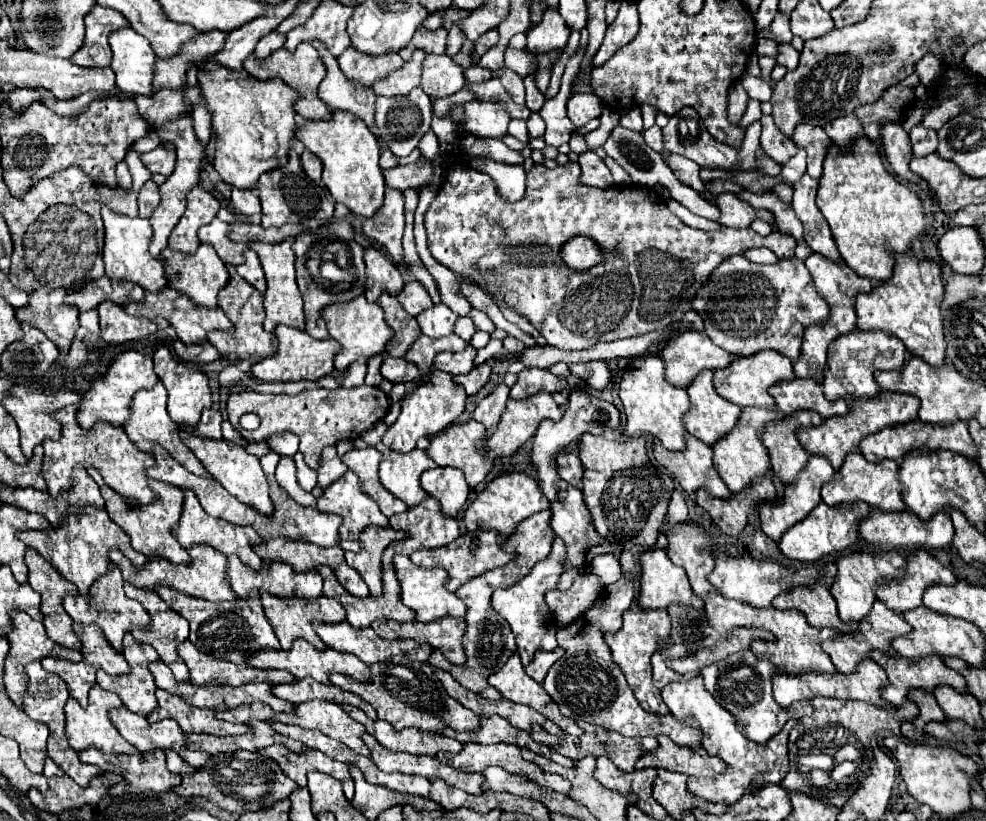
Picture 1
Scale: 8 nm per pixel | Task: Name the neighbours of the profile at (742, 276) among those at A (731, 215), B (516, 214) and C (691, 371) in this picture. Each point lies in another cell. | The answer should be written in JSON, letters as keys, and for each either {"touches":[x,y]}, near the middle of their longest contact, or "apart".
{"A":"apart","B":{"touches":[710,276]},"C":{"touches":[717,344]}}

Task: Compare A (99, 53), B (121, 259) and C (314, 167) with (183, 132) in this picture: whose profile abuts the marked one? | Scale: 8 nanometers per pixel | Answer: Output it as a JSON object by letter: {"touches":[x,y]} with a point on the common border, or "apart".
{"A":"apart","B":{"touches":[150,240]},"C":"apart"}

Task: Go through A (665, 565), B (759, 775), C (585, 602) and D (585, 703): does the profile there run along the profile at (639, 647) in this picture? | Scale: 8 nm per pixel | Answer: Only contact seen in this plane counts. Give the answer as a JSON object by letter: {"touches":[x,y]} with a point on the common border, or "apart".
{"A":{"touches":[652,610]},"B":{"touches":[664,701]},"C":"apart","D":{"touches":[625,677]}}

